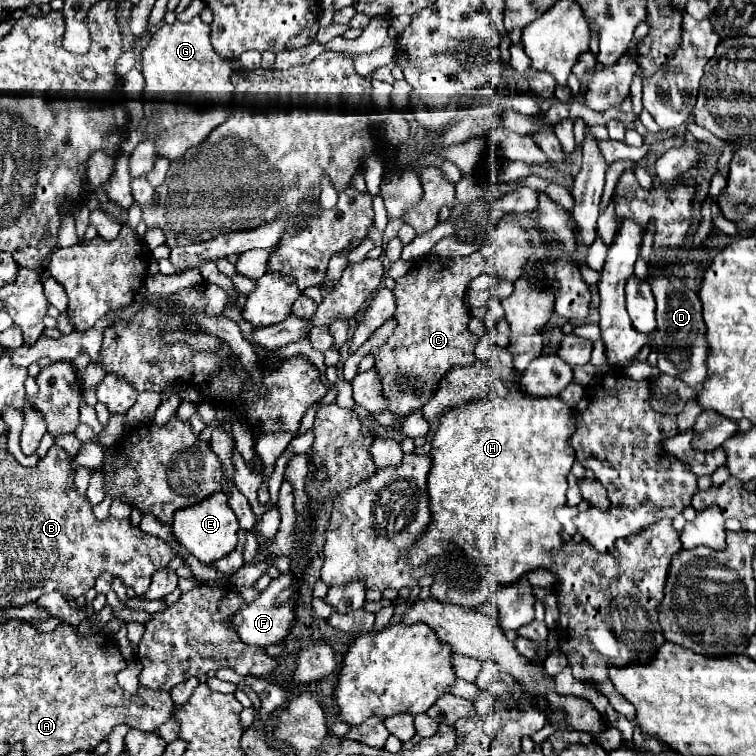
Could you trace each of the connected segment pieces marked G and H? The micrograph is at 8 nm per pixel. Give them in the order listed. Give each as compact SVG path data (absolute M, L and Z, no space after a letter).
M200 16L190 22L164 24L152 34L146 48L142 50L142 74L146 80L146 96L172 98L178 94L232 94L234 86L230 82L232 66L228 60L216 54L210 44L210 24Z
M514 374L514 378L508 384L508 394L504 398L498 398L498 394L490 394L488 398L480 398L472 400L472 402L464 402L460 406L450 408L448 412L442 414L440 418L440 426L432 438L432 470L428 476L428 494L430 494L430 508L432 508L432 522L430 522L430 530L426 530L426 534L422 536L420 542L416 542L416 546L412 546L412 550L408 550L408 562L412 566L420 566L424 562L428 562L428 558L438 558L438 572L434 574L434 584L432 584L432 596L440 602L450 602L450 604L462 604L466 608L476 608L482 602L486 602L492 592L496 590L496 586L514 582L516 578L520 578L524 572L532 572L538 568L550 568L552 566L552 558L554 552L562 550L564 546L564 538L560 534L562 524L556 520L554 510L558 506L566 504L566 490L568 490L568 474L570 468L574 464L574 454L572 448L568 444L570 434L574 434L576 430L576 418L574 418L574 410L568 408L568 404L560 398L560 396L532 396L520 390L518 384L520 374Z

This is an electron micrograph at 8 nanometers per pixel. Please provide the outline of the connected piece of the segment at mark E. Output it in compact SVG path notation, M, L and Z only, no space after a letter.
M214 492L212 496L200 500L194 506L186 506L176 510L172 532L178 536L180 544L194 554L200 562L220 560L222 556L230 554L236 548L236 532L238 532L238 518L228 506L228 496L224 492Z

